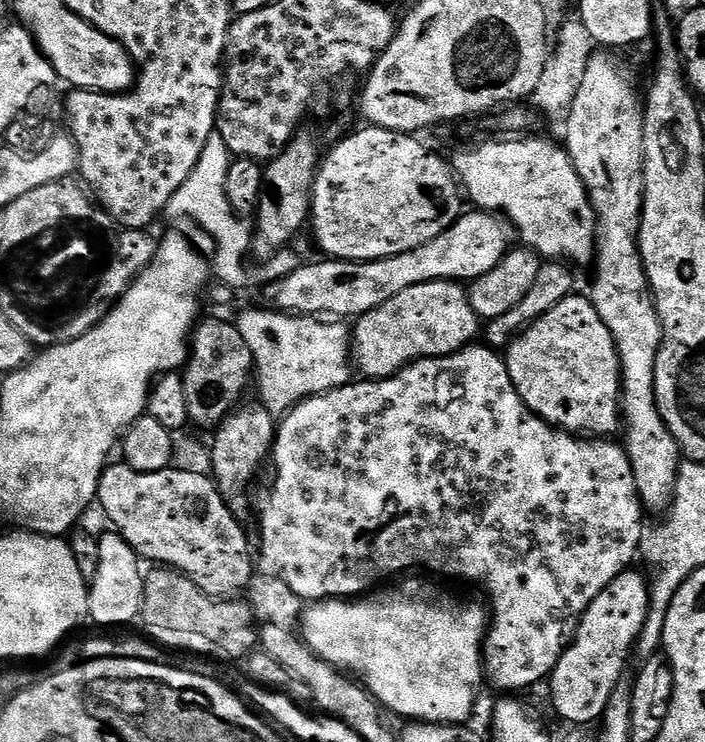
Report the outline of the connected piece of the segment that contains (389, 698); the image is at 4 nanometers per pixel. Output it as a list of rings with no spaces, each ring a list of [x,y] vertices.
[[[408,580],[401,588],[388,588],[385,592],[377,591],[373,600],[368,598],[356,598],[349,602],[344,598],[329,598],[323,602],[313,603],[304,612],[304,617],[300,620],[299,635],[304,643],[314,650],[326,662],[330,662],[335,668],[351,674],[359,683],[367,688],[377,704],[388,708],[392,712],[397,712],[400,716],[405,716],[408,722],[423,722],[426,724],[459,724],[465,723],[464,719],[472,712],[472,707],[476,704],[476,691],[482,688],[482,677],[484,676],[484,637],[490,627],[490,612],[476,600],[459,600],[456,596],[451,596],[448,592],[440,592],[436,584],[427,584],[424,580]]]

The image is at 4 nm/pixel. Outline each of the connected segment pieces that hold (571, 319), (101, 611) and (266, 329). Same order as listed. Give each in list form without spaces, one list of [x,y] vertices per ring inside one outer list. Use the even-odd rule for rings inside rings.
[[[573,294],[567,296],[564,301],[558,302],[552,310],[546,311],[540,318],[530,324],[524,331],[520,332],[515,339],[508,344],[506,348],[506,363],[510,382],[514,382],[514,390],[522,398],[522,402],[534,413],[535,416],[541,416],[553,428],[560,429],[561,432],[570,432],[573,434],[583,434],[588,438],[612,438],[615,432],[622,428],[622,377],[620,374],[620,359],[614,338],[610,330],[606,330],[606,322],[598,318],[598,310],[593,306],[591,299],[587,295],[579,296]]]
[[[108,530],[105,536],[99,537],[98,546],[98,572],[90,581],[88,590],[88,616],[96,624],[128,624],[132,619],[141,615],[144,607],[144,581],[146,579],[145,569],[142,567],[142,561],[136,555],[134,549],[125,542],[120,533],[115,530]]]
[[[264,310],[268,312],[244,312],[238,319],[238,327],[242,338],[246,338],[246,346],[250,346],[252,351],[252,362],[254,365],[254,380],[258,385],[260,383],[260,396],[258,396],[259,403],[264,405],[266,410],[270,410],[270,414],[277,418],[283,418],[296,407],[297,404],[307,400],[310,396],[321,396],[323,392],[329,392],[335,388],[342,387],[343,384],[349,383],[354,376],[354,360],[352,357],[352,338],[350,335],[350,328],[344,322],[325,322],[323,319],[315,316],[298,316],[281,312],[279,310]]]

